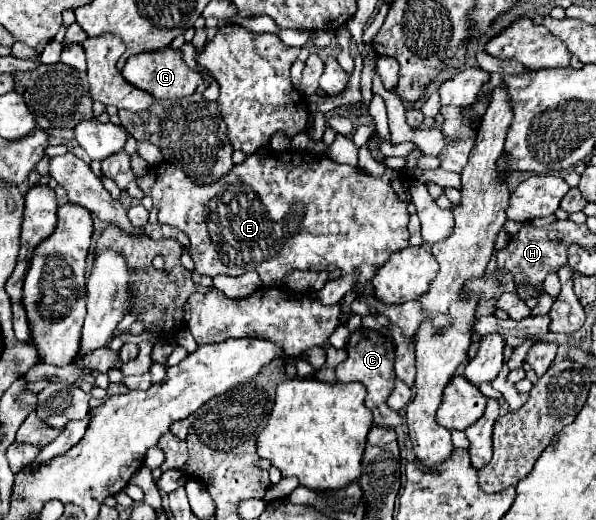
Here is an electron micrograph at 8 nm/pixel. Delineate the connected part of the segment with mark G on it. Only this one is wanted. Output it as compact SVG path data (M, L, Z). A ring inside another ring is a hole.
M164 49L164 51L154 51L154 53L138 53L134 57L128 59L122 77L134 85L136 89L142 89L146 93L150 93L154 99L180 99L186 95L192 95L202 83L204 79L200 77L198 71L192 71L184 59L180 51L174 49Z

